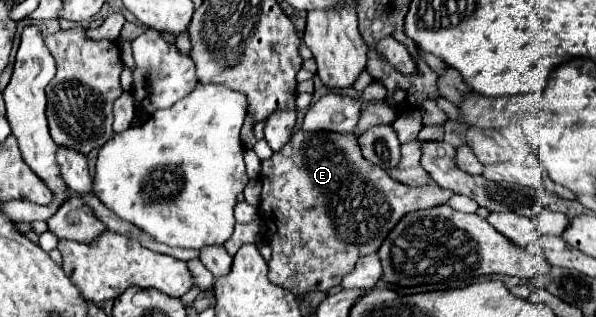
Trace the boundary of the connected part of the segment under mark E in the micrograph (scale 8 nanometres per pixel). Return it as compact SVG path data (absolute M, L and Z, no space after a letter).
M296 131L292 141L280 153L274 153L270 159L262 161L260 219L266 227L266 243L272 249L268 279L294 295L328 291L340 285L342 277L354 269L360 257L376 253L384 237L388 237L396 221L400 221L406 213L442 205L452 195L454 193L440 189L436 183L408 187L394 181L384 169L362 157L356 135L340 135L332 131Z

